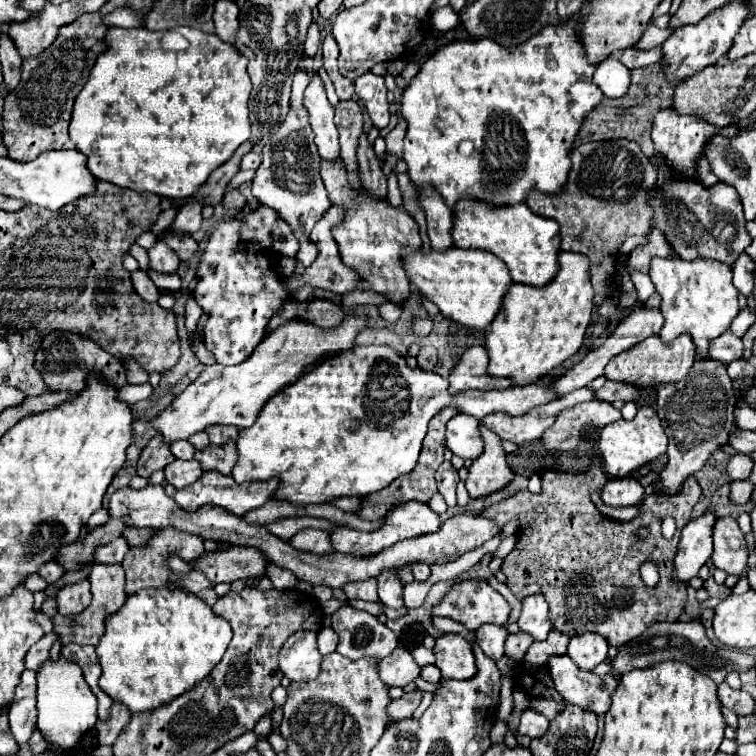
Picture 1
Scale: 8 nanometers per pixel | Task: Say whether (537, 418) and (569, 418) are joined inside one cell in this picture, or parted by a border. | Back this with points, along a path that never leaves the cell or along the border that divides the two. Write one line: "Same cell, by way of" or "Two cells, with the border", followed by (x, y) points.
Two cells, with the border (541, 439), (544, 433), (547, 433), (547, 430), (554, 425), (555, 418), (564, 409), (569, 409), (574, 405), (578, 405), (578, 403), (591, 401)

